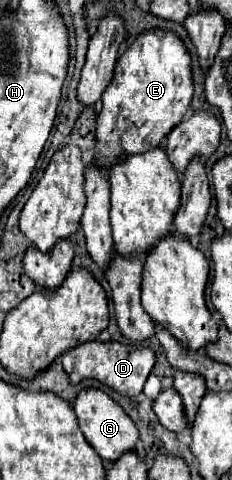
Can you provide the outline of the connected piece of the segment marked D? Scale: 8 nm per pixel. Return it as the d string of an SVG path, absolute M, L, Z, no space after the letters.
M87 341L63 353L63 369L69 373L69 381L77 383L83 377L99 379L101 383L109 385L117 393L125 397L135 397L141 393L153 365L155 365L155 351L151 347L133 347L119 341Z

